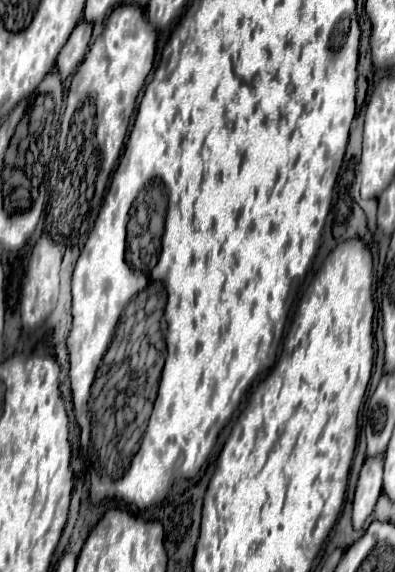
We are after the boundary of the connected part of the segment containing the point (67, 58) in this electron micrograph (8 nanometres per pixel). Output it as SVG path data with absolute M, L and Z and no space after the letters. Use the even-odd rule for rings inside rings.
M79 20L75 30L71 32L71 38L59 52L55 68L63 80L69 78L75 72L75 68L83 62L85 52L89 48L89 40L91 40L91 30L93 30L93 26L87 20Z

